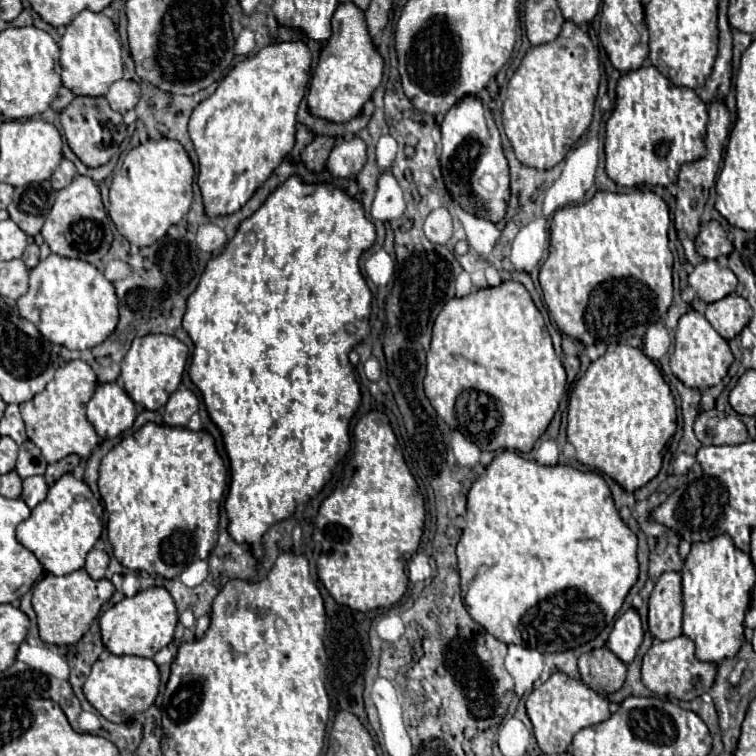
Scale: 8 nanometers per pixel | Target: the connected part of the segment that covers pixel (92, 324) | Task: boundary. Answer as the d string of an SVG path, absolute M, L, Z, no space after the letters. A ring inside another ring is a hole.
M49 254L29 274L29 290L17 300L19 314L33 322L53 344L87 350L101 344L117 326L117 296L113 284L89 262Z

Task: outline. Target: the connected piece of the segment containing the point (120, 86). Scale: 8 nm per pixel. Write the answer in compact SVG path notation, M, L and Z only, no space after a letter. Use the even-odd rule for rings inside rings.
M117 80L109 88L109 92L105 94L107 102L111 104L111 108L121 112L121 114L125 114L127 110L135 108L135 104L139 102L139 96L141 96L141 88L133 80Z

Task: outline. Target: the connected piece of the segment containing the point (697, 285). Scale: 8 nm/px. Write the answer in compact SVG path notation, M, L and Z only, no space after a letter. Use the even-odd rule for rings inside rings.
M705 260L689 274L689 286L703 302L709 304L733 294L737 288L737 276L717 260Z

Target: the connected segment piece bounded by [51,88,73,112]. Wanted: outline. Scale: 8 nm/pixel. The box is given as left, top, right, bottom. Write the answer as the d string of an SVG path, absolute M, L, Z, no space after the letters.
M61 88L61 90L59 90L57 100L51 104L51 108L59 112L59 110L63 110L63 108L65 108L65 106L67 106L71 100L73 100L73 92L71 92L69 88Z

